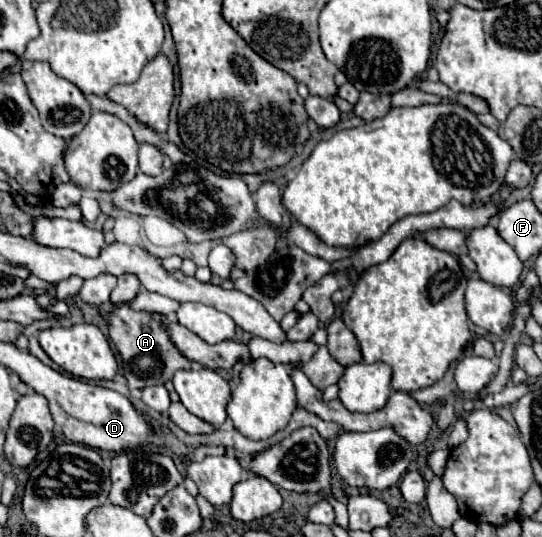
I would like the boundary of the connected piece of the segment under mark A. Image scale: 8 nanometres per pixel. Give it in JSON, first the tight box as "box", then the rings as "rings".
{"box":[108,303,190,389],"rings":[[[128,303],[118,305],[112,311],[112,319],[108,323],[108,333],[114,345],[122,355],[124,377],[128,379],[130,389],[142,389],[148,385],[164,385],[174,377],[178,369],[190,369],[190,361],[176,349],[164,323],[154,319],[150,311],[134,311]]]}

